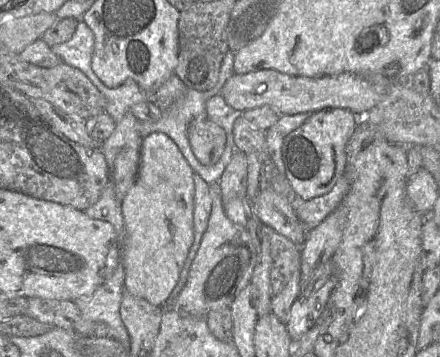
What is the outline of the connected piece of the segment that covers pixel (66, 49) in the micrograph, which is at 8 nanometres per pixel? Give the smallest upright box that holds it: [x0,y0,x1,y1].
[52,19,114,97]

